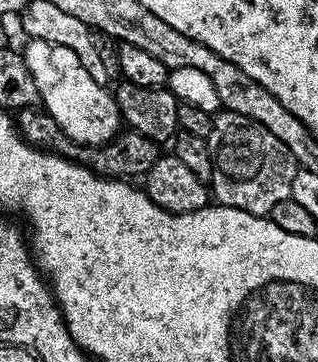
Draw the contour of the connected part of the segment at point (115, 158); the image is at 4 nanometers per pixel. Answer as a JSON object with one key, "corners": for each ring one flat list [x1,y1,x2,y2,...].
{"corners":[[27,108,17,111,16,125,23,140,38,150,44,150,48,154,59,154,69,162,79,162,87,166,94,174,100,174,108,178,120,178,123,180,134,180,134,177,145,176,156,164,160,157,159,143,148,140,148,136,140,136,140,132,126,128,114,137,113,142,107,142,104,146,85,146,68,137,52,120,52,116,41,108]]}

